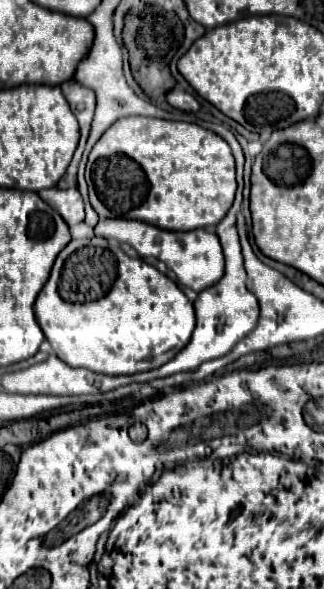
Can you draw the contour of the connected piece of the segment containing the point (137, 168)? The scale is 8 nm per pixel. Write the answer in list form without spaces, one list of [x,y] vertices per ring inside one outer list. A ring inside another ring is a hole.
[[[123,117],[115,121],[93,147],[89,161],[99,201],[109,209],[111,217],[139,219],[167,231],[191,231],[213,227],[225,217],[235,197],[235,159],[229,145],[213,131],[195,123],[165,121],[153,117]]]

